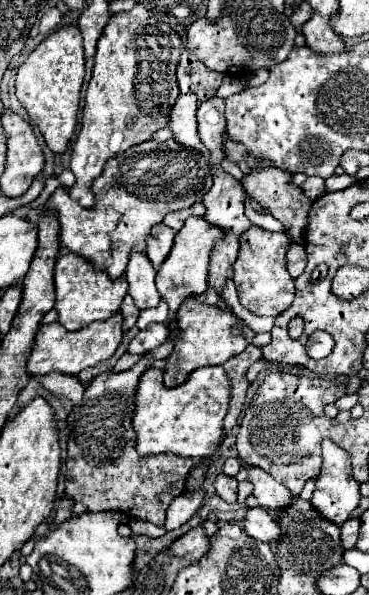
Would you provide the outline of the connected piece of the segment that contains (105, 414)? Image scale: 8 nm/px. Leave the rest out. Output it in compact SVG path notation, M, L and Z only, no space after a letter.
M169 337L163 345L149 351L141 361L127 371L105 371L97 375L85 389L85 395L79 405L75 405L67 417L69 439L67 439L67 481L65 495L73 501L81 501L89 511L119 511L133 519L143 519L155 523L159 527L165 525L165 511L171 501L185 491L185 479L195 465L189 457L179 455L151 455L141 457L135 449L135 431L133 431L133 415L135 415L135 393L141 375L151 367L155 359L167 359L173 351L173 337Z

